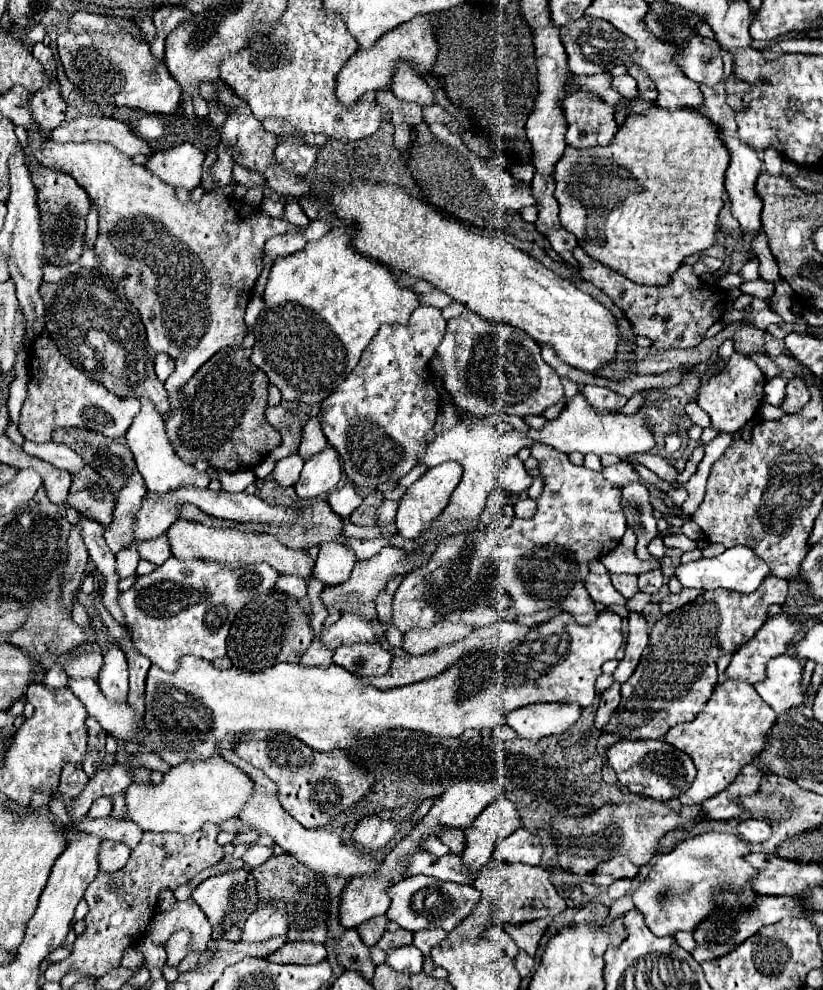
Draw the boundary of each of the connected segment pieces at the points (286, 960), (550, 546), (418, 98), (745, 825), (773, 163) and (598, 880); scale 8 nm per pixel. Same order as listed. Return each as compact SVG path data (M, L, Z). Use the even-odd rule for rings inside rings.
M287 942L277 952L269 954L267 960L275 964L317 964L325 960L327 950L315 942Z
M533 444L531 456L541 462L539 468L545 476L543 494L537 502L537 514L529 520L513 518L511 526L505 530L487 528L443 538L437 552L429 558L425 570L421 566L419 570L407 574L393 596L393 626L401 630L401 634L411 628L431 628L441 620L481 628L507 616L533 614L551 606L561 606L561 610L573 614L581 624L589 624L597 618L597 610L589 592L585 590L583 580L589 574L587 562L591 558L605 556L623 538L627 524L625 516L621 514L619 488L605 480L599 472L571 464L565 454L549 446Z
M403 60L395 62L393 76L391 76L391 90L395 92L395 96L399 96L405 102L415 102L421 106L435 104L431 86L419 74L415 74L409 68L409 64Z
M749 818L737 826L737 832L743 840L749 840L749 844L761 844L771 838L771 824L761 818Z
M771 148L765 150L765 158L763 158L763 166L765 166L765 172L773 174L773 176L781 176L781 154L775 154Z
M617 856L611 858L607 862L603 862L593 874L593 882L599 886L611 886L615 880L623 880L623 878L637 878L641 874L641 868L637 864L633 864L627 856Z

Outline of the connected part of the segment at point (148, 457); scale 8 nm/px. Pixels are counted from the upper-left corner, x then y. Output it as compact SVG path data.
M141 400L141 412L135 416L133 426L127 430L127 444L135 456L137 468L141 472L141 476L145 478L147 490L149 492L157 492L157 494L165 494L165 492L173 492L177 488L185 488L185 486L197 486L197 488L207 488L209 480L203 472L197 472L193 466L185 464L171 448L167 434L165 434L165 426L163 426L163 418L161 414L153 408L153 402L149 400Z

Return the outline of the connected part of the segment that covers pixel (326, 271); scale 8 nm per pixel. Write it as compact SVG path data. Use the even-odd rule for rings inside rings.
M347 226L329 230L317 242L307 242L301 252L275 258L263 300L265 310L253 326L255 346L251 362L281 390L283 400L295 400L301 404L317 404L325 400L357 366L361 352L371 342L379 326L405 324L411 312L419 306L419 294L409 286L401 286L385 264L369 260L353 250Z

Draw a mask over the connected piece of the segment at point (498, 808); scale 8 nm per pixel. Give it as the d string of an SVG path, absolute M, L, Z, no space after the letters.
M501 796L501 800L493 800L493 804L489 804L485 812L465 828L467 848L461 854L465 866L471 870L481 868L491 858L495 844L521 826L521 816L509 798Z

